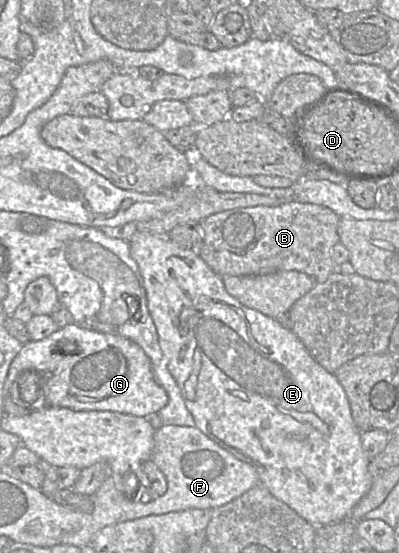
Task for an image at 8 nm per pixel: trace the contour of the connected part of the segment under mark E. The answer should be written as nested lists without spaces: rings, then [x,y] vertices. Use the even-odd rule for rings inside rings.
[[[135,231],[126,241],[129,243],[131,257],[137,263],[144,281],[148,310],[156,326],[168,370],[181,389],[185,405],[192,414],[196,427],[237,459],[252,465],[258,474],[260,484],[308,523],[317,527],[347,520],[352,509],[371,488],[372,478],[368,470],[371,459],[363,449],[362,432],[355,425],[348,397],[336,375],[322,367],[299,338],[291,330],[280,325],[276,318],[248,308],[231,296],[226,291],[222,278],[199,256],[180,248],[165,236]]]

